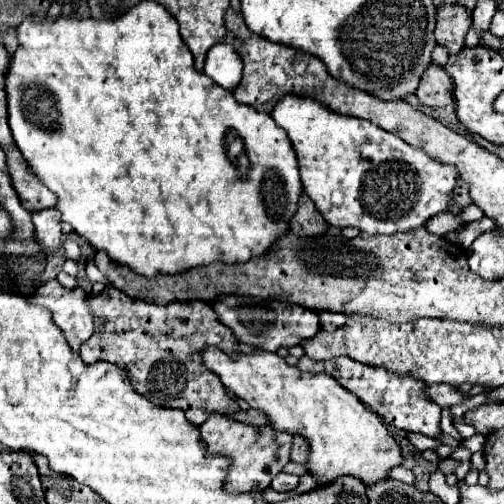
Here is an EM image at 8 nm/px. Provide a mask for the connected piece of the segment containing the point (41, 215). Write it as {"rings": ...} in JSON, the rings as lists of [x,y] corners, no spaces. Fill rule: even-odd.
{"rings":[[[56,208],[40,210],[32,214],[32,222],[36,226],[36,242],[44,254],[54,254],[62,246],[62,220]]]}

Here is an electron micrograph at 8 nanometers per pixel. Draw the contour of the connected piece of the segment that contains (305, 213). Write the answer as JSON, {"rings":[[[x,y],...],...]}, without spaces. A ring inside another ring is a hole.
{"rings":[[[302,194],[298,212],[290,226],[296,236],[322,236],[328,230],[326,220],[322,218],[322,214],[316,210],[314,202],[306,194]]]}

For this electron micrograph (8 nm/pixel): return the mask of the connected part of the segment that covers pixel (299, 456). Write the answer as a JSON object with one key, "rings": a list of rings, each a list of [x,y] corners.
{"rings":[[[294,436],[294,444],[292,444],[292,454],[290,460],[296,464],[306,464],[310,454],[310,448],[306,444],[306,440],[302,440],[302,436]]]}

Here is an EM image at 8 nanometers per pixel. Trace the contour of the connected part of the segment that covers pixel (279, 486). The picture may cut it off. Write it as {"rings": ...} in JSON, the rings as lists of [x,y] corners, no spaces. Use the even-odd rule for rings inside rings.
{"rings":[[[280,472],[280,474],[274,478],[274,482],[272,482],[270,488],[274,488],[276,492],[292,492],[296,486],[298,486],[298,476]]]}

